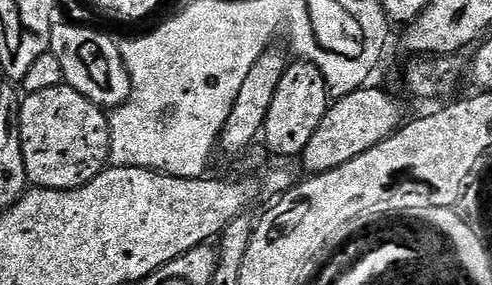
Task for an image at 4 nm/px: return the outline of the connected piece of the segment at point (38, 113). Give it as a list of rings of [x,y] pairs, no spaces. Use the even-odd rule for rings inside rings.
[[[67,84],[27,95],[20,103],[20,127],[22,128],[22,156],[26,156],[28,181],[33,187],[41,190],[82,188],[82,184],[94,180],[94,176],[98,176],[109,165],[108,114],[101,107],[86,100],[82,92],[70,88]]]

